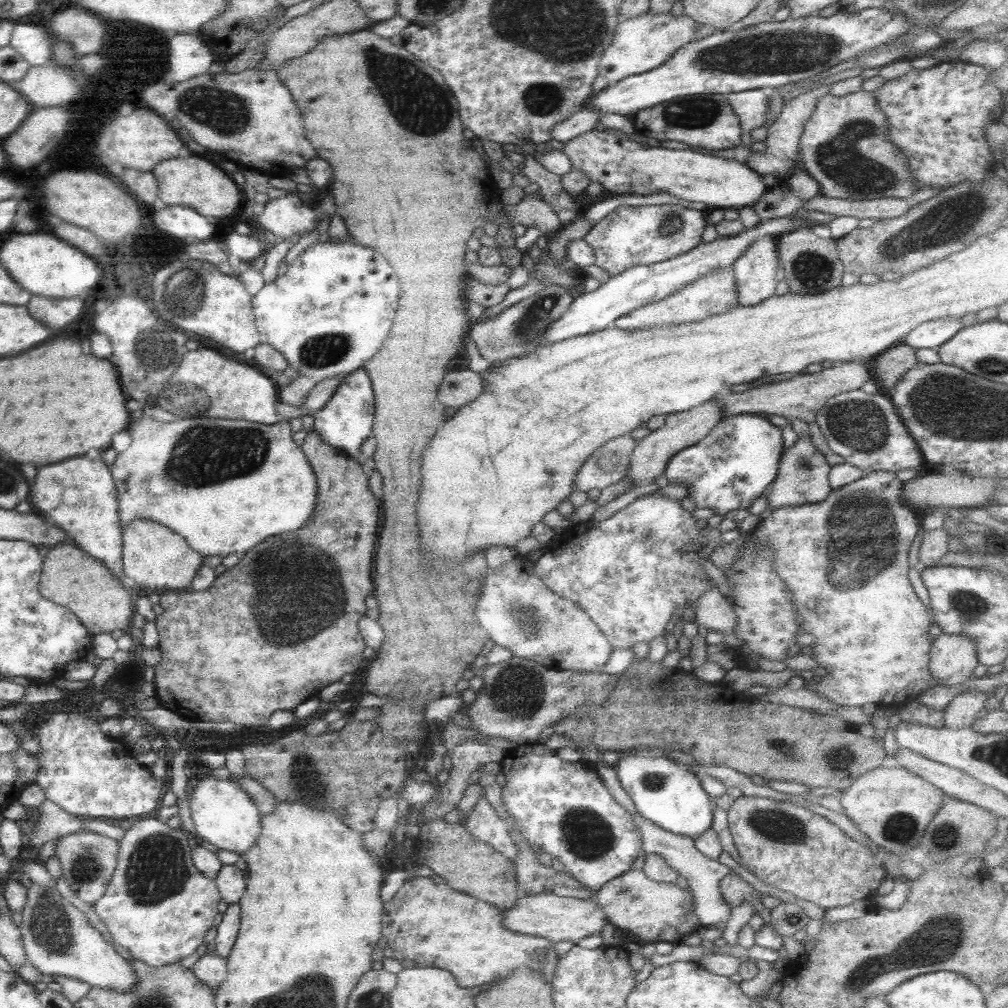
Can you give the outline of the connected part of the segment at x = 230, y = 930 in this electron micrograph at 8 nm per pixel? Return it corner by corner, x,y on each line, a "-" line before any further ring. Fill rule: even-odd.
237,903
227,905
226,910
222,915
218,916
215,926
215,938
212,941
215,945
214,954
217,957
227,961
227,956
235,943
235,938
238,934
240,918
240,908

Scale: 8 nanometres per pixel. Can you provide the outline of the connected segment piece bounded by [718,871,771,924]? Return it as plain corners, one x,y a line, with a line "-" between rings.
733,871
721,878
718,887
722,901
727,906
736,907
751,903
764,924
768,924
769,920
771,920
769,909
765,908
760,902
761,894

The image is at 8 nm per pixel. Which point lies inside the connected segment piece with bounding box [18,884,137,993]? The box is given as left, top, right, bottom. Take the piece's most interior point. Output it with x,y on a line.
57,939

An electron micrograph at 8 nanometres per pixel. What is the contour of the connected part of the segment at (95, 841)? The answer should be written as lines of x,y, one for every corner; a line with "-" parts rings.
75,831
58,837
53,856
59,862
63,880
81,902
92,905
104,893
116,863
118,840
93,833

